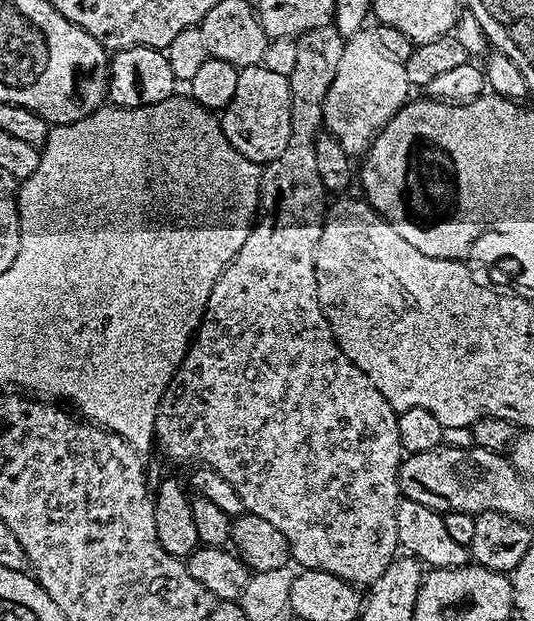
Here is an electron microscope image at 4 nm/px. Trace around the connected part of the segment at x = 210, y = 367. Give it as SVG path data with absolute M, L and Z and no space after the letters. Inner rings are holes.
M332 24L328 26L320 26L319 28L311 28L307 32L303 32L296 38L295 44L295 68L291 68L288 74L289 91L291 92L291 140L287 140L287 148L283 148L283 152L279 152L279 156L275 156L275 160L264 163L261 171L261 177L257 183L257 209L259 213L256 215L255 221L249 227L249 235L247 240L243 240L243 248L239 248L239 252L225 265L221 275L215 280L215 288L211 288L211 296L207 296L207 304L205 311L201 317L200 324L197 325L197 332L193 335L189 343L189 351L183 356L183 360L178 364L177 370L171 376L171 380L165 385L165 391L161 393L161 402L157 405L157 415L155 416L155 424L153 432L155 435L156 445L161 445L161 450L169 458L174 458L177 462L189 462L194 458L194 463L209 466L215 472L219 472L219 476L223 476L223 480L227 480L227 484L231 484L231 488L235 488L235 492L239 492L239 500L243 500L246 511L255 516L263 516L263 520L275 524L275 528L279 528L279 532L283 532L283 536L287 536L287 544L289 552L294 563L298 562L298 567L306 570L326 570L335 576L339 576L345 582L352 582L358 588L365 588L373 583L377 577L382 576L383 572L392 564L395 555L399 550L399 543L396 534L396 508L399 501L399 487L397 484L397 476L401 469L401 460L403 457L403 449L400 442L400 428L398 426L398 411L394 410L393 405L383 396L383 392L379 392L379 388L375 388L375 384L369 379L357 365L346 356L339 348L337 337L333 334L329 321L325 319L323 308L319 304L319 292L317 291L317 281L315 280L315 248L319 244L319 236L323 232L323 224L327 213L327 191L323 183L319 180L319 168L315 157L315 140L319 131L322 129L325 117L323 116L323 100L327 100L327 88L331 88L331 80L335 80L335 71L339 69L339 59L343 57L343 48L345 47L345 38L339 36L339 28Z

